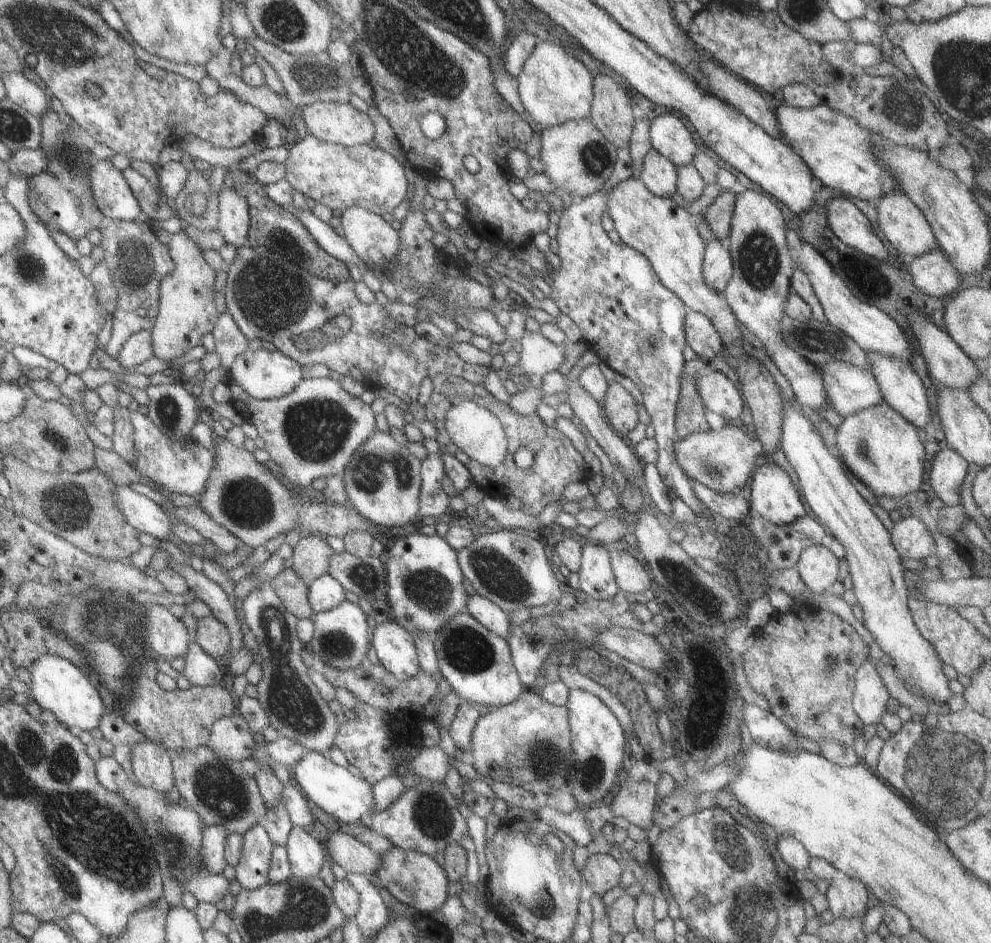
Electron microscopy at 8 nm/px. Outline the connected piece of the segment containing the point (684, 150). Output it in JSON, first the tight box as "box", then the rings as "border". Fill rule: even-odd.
{"box":[649,112,699,168],"border":[[[674,112],[653,118],[649,130],[655,151],[677,168],[690,164],[699,152],[692,132]]]}

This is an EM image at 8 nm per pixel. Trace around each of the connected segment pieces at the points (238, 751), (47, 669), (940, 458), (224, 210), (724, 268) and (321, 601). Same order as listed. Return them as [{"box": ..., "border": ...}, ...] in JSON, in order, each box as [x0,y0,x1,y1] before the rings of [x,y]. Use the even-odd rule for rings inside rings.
[{"box":[205,713,256,763],"border":[[[233,713],[230,716],[218,719],[212,725],[212,728],[210,728],[210,736],[208,736],[205,745],[208,746],[210,750],[216,752],[218,758],[243,760],[245,763],[249,763],[256,742],[253,738],[252,731],[248,728],[247,719],[244,715],[236,715]]]},{"box":[30,654,104,731],"border":[[[45,654],[30,666],[30,694],[42,710],[48,710],[57,720],[73,731],[93,731],[100,724],[104,712],[104,702],[99,691],[90,683],[88,675],[81,667],[65,658]]]},{"box":[928,447,969,506],"border":[[[950,447],[940,450],[932,460],[928,480],[945,506],[960,504],[962,483],[968,468],[969,463]]]},{"box":[217,187,250,247],"border":[[[223,187],[218,193],[217,228],[225,243],[235,247],[246,243],[250,228],[249,206],[246,198],[234,188]]]},{"box":[703,234,733,292],"border":[[[711,234],[708,236],[711,239],[706,244],[703,254],[704,284],[716,292],[724,292],[733,273],[731,254],[727,243],[720,242]]]},{"box":[308,573,345,614],"border":[[[324,573],[308,584],[308,600],[315,614],[342,604],[345,598],[345,588],[329,573]]]}]

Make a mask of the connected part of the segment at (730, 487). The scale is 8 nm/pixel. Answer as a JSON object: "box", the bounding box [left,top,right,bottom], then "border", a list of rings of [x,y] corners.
{"box":[674,424,762,492],"border":[[[727,424],[722,430],[693,432],[674,442],[674,460],[688,479],[702,483],[716,492],[741,491],[757,467],[756,459],[762,453],[762,444],[752,440],[742,429]]]}

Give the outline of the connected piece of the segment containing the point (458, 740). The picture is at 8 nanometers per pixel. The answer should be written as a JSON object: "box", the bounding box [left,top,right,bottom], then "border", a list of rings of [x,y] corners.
{"box":[449,701,492,756],"border":[[[461,701],[449,730],[461,756],[470,748],[470,738],[472,738],[472,732],[474,732],[474,726],[476,726],[478,719],[492,709],[492,706]]]}

